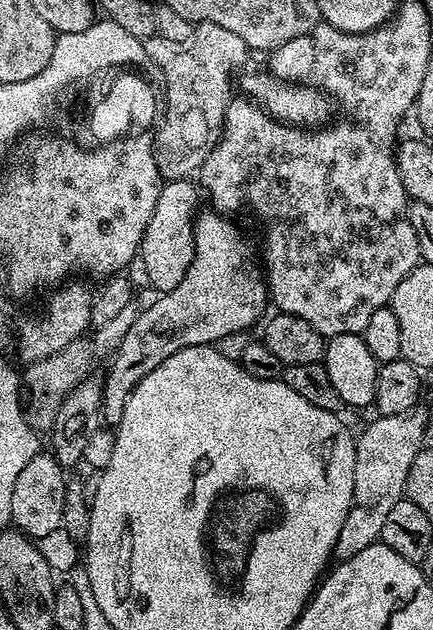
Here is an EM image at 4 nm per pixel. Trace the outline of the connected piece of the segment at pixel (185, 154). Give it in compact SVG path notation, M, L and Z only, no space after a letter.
M212 23L194 24L192 36L183 44L150 44L150 62L163 70L163 83L167 86L167 108L162 108L159 132L153 135L157 169L164 180L194 176L223 136L225 113L233 98L231 74L247 55L249 49L237 33Z

